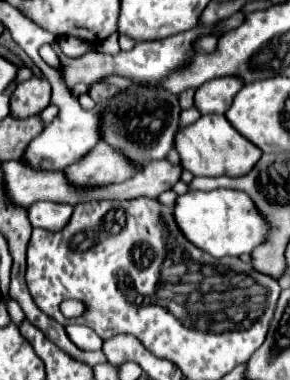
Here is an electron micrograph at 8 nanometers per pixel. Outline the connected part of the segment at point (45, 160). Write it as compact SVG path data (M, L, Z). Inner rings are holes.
M32 61L34 65L42 72L42 75L53 86L51 92L51 102L59 102L59 114L55 116L55 120L51 124L47 124L43 128L43 132L39 136L35 136L31 140L31 144L27 146L21 162L27 162L27 166L33 166L33 170L63 170L65 166L77 162L79 158L83 158L101 138L99 138L99 112L101 106L95 106L93 110L83 110L77 100L69 94L69 90L63 86L61 73L57 68L52 68L45 62Z

